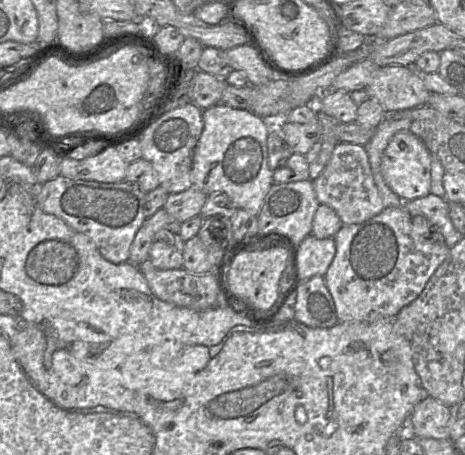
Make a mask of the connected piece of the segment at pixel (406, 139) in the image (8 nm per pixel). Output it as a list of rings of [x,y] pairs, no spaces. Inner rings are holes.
[[[409,130],[397,132],[389,141],[381,163],[387,186],[404,202],[425,197],[431,189],[431,152],[423,141]]]

